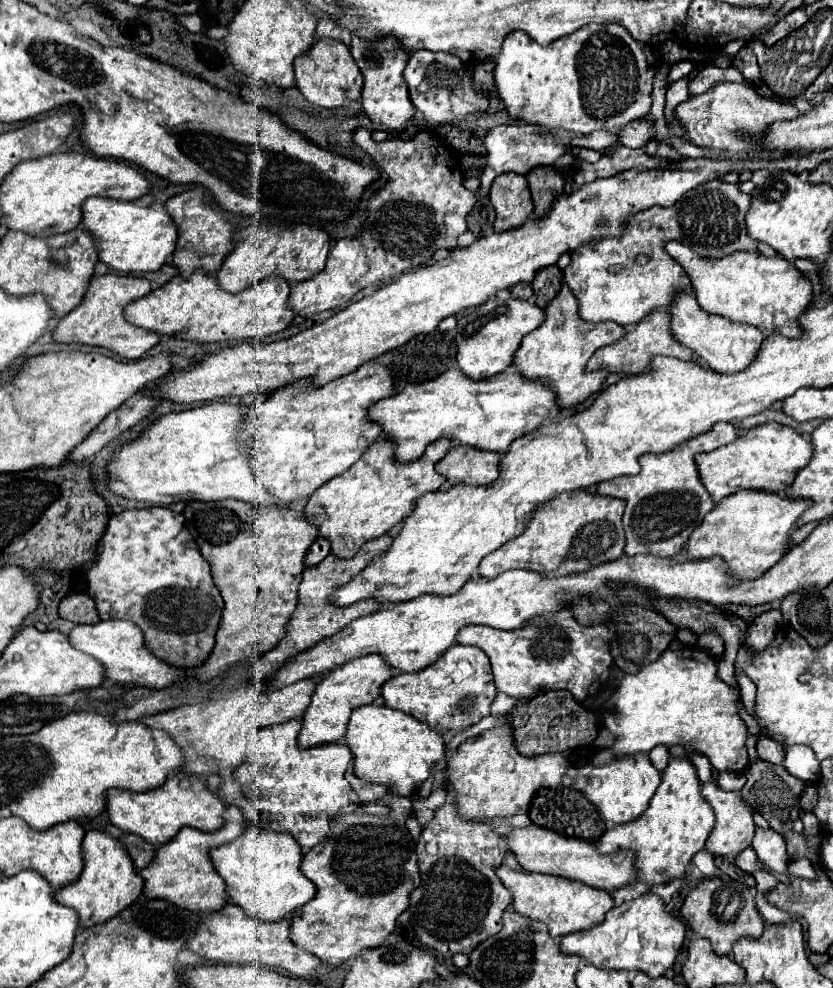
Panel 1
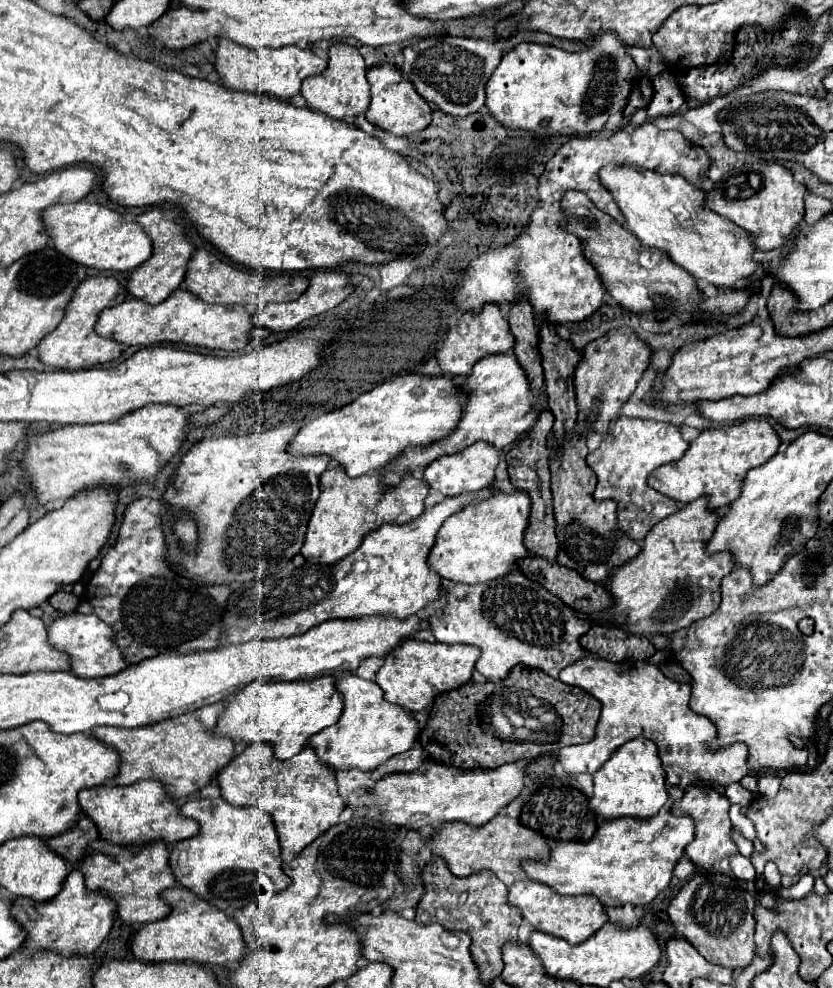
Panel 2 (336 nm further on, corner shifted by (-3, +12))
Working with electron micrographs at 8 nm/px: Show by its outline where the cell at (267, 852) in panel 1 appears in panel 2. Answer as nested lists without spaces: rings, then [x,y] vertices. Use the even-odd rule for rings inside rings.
[[[222,798],[190,800],[182,804],[180,810],[188,818],[190,812],[196,812],[192,818],[200,824],[200,832],[194,838],[180,840],[170,850],[170,866],[182,886],[188,886],[192,892],[232,916],[236,910],[250,904],[260,892],[260,886],[256,884],[258,874],[266,874],[274,882],[276,892],[292,884],[282,870],[280,842],[274,820],[266,812],[254,806],[238,808]]]

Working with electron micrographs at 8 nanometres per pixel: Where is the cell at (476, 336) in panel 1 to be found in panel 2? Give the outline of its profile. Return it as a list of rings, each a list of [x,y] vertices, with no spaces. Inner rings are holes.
[[[484,304],[480,312],[464,312],[456,326],[452,326],[444,338],[442,348],[438,350],[436,358],[442,368],[442,374],[448,376],[468,376],[472,372],[474,364],[490,354],[500,354],[510,348],[514,348],[516,338],[512,336],[508,328],[508,320],[502,314],[498,304]]]

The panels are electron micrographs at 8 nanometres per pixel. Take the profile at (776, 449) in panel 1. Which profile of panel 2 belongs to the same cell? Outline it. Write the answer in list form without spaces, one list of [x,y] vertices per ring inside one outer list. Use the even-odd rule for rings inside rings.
[[[748,418],[736,424],[710,428],[690,444],[688,452],[680,460],[656,468],[648,478],[648,484],[658,488],[658,492],[666,494],[668,498],[684,504],[700,496],[710,496],[710,508],[718,510],[732,504],[732,500],[740,496],[740,488],[748,470],[768,462],[778,452],[778,448],[780,438],[764,418]]]

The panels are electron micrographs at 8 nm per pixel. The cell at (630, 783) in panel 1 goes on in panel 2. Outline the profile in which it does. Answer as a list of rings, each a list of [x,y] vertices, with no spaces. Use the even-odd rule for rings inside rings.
[[[636,738],[620,746],[612,758],[594,774],[594,796],[590,798],[590,808],[604,816],[606,820],[632,816],[650,818],[668,800],[668,788],[664,780],[664,770],[656,752],[656,744],[648,738]]]

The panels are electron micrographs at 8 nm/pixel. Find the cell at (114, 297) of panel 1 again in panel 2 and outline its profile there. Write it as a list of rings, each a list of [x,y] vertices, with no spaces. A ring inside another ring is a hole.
[[[92,276],[86,278],[74,292],[64,320],[58,324],[58,328],[54,332],[50,332],[46,338],[42,338],[42,342],[38,344],[38,358],[42,364],[52,366],[52,368],[60,368],[60,370],[78,370],[78,368],[92,368],[98,364],[106,364],[112,362],[116,358],[120,358],[122,354],[122,344],[112,340],[112,338],[102,338],[96,334],[94,326],[98,322],[98,316],[104,308],[116,306],[120,302],[124,302],[128,296],[126,288],[112,276]]]

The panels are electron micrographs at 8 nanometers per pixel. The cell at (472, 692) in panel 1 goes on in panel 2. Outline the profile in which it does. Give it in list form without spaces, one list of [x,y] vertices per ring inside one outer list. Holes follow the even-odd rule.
[[[406,640],[396,650],[392,650],[392,654],[388,654],[388,658],[384,658],[384,664],[376,674],[376,684],[384,690],[384,698],[388,702],[398,704],[408,712],[426,710],[426,708],[434,706],[434,700],[440,694],[450,692],[454,688],[460,688],[462,684],[468,684],[472,680],[474,664],[476,664],[478,658],[480,658],[480,648],[472,648],[472,646],[466,646],[466,644],[442,644],[442,642]]]

